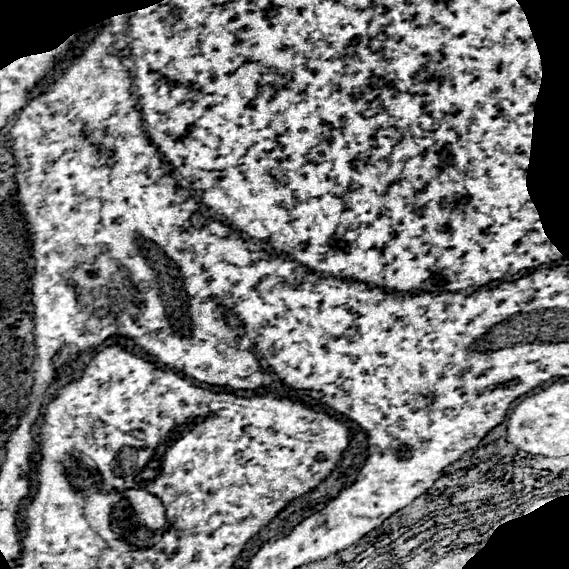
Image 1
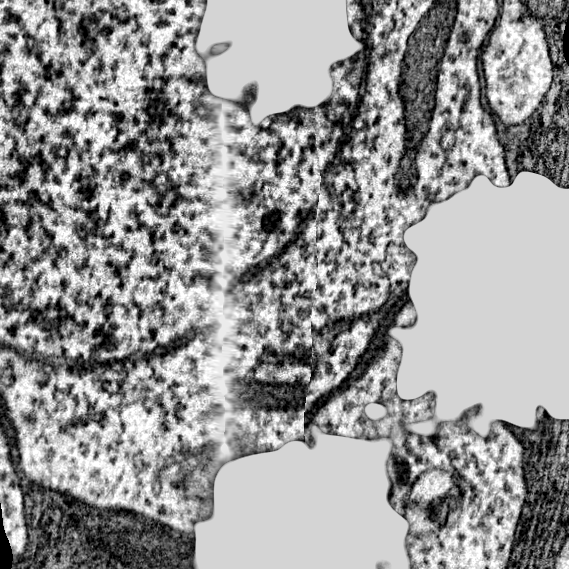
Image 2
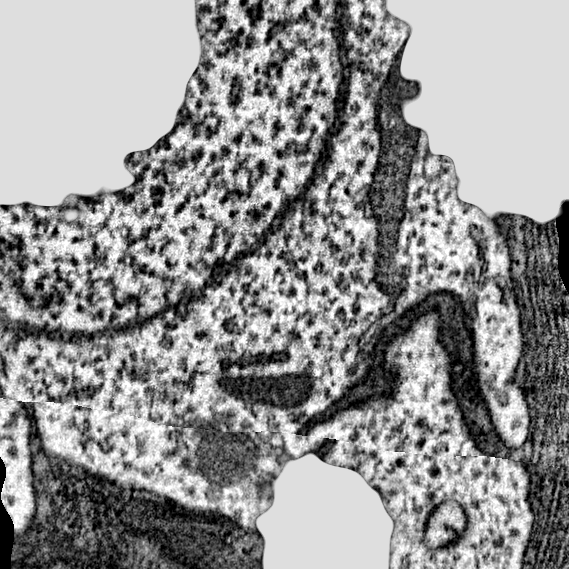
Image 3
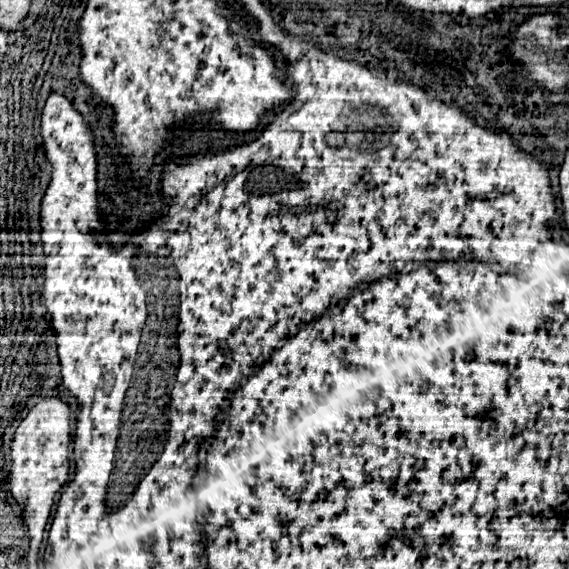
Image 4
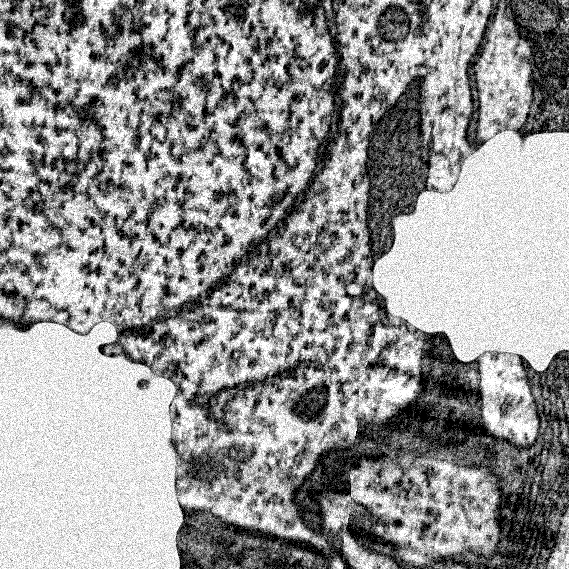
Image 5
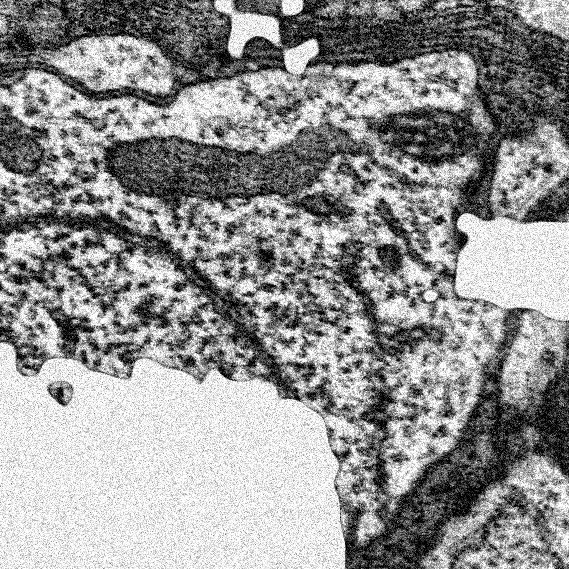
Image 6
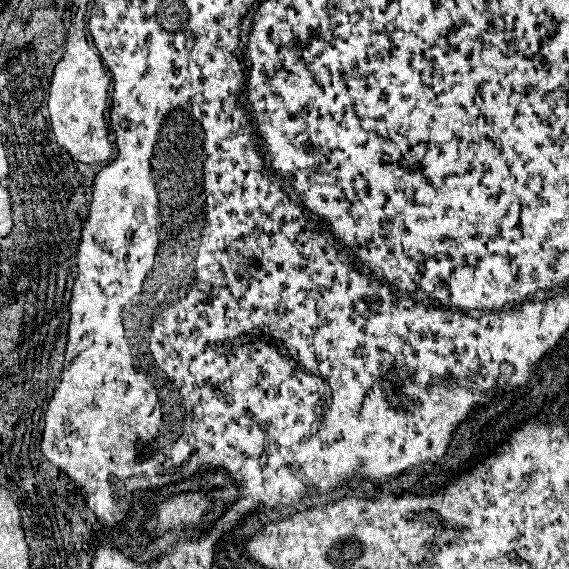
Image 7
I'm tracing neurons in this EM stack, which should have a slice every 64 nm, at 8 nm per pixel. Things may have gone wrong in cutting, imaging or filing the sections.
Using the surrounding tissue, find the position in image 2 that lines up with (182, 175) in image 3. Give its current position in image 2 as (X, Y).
(197, 200)

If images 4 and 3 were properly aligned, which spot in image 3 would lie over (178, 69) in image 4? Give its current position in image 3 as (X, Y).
(421, 495)

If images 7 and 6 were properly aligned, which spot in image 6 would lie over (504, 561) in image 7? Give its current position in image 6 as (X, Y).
(545, 523)

